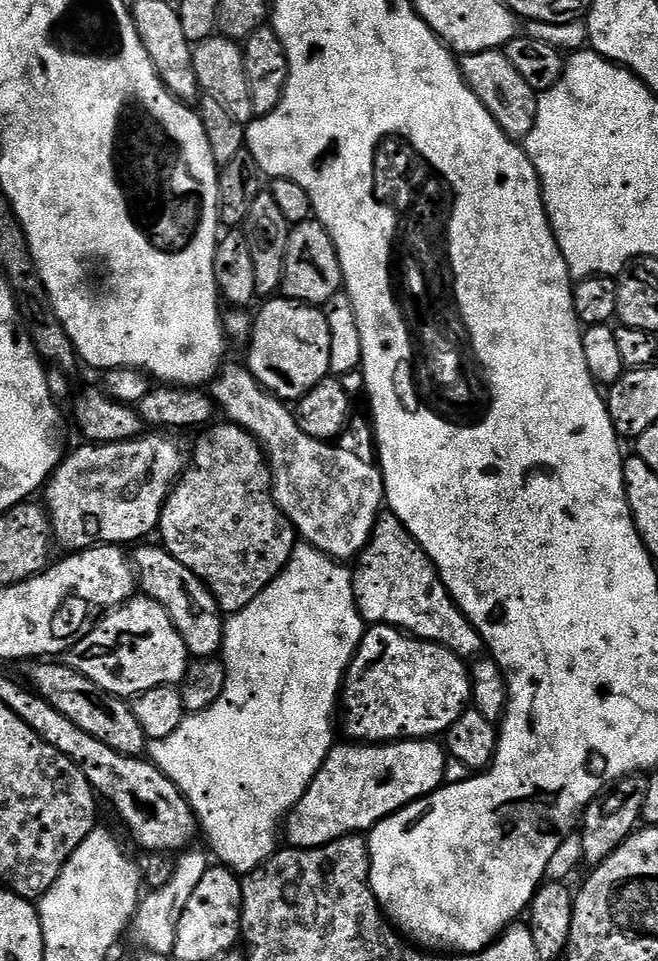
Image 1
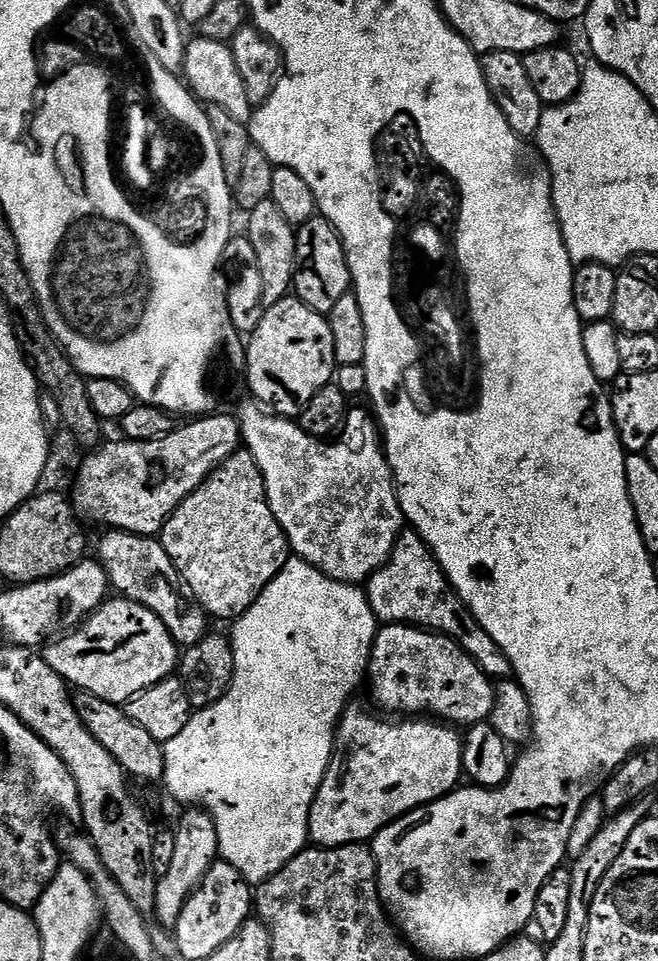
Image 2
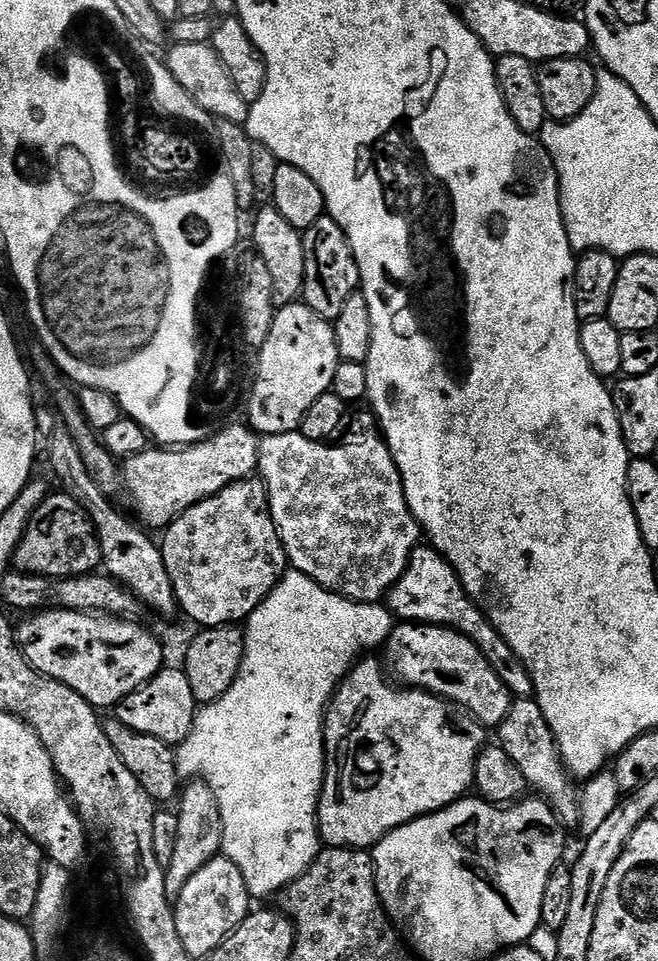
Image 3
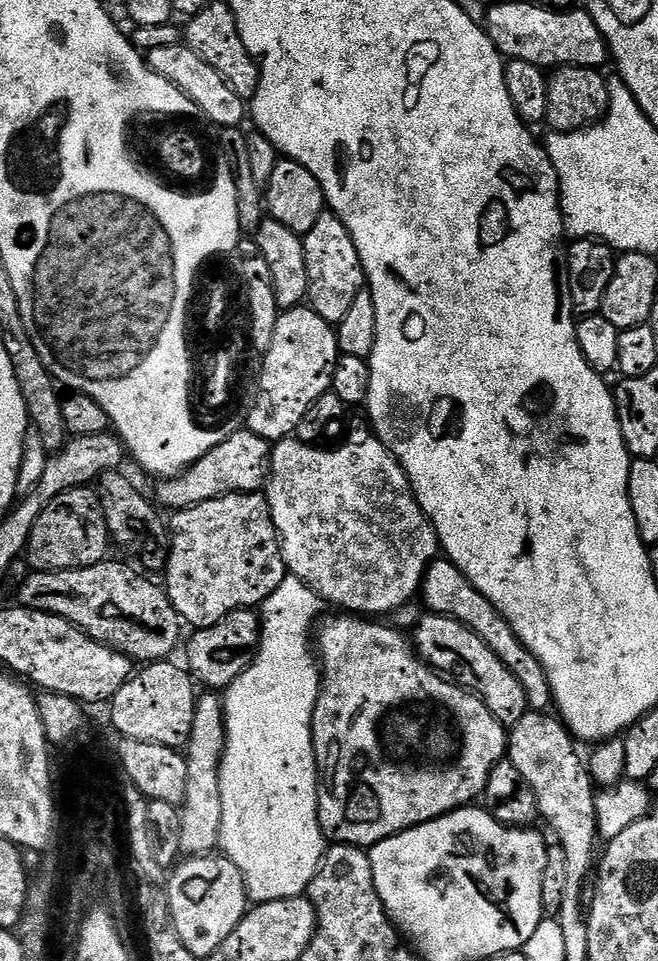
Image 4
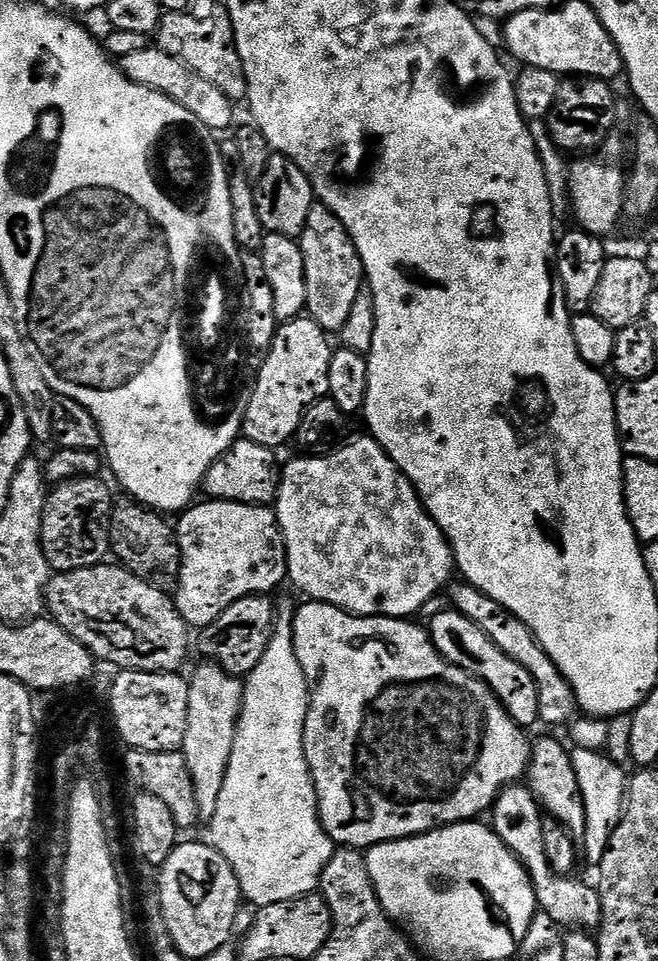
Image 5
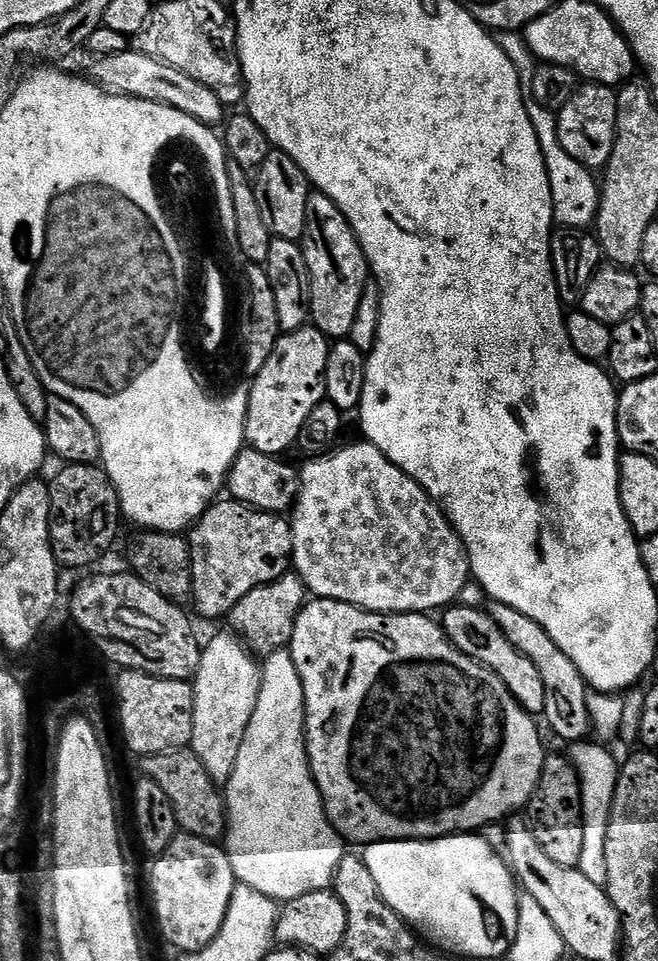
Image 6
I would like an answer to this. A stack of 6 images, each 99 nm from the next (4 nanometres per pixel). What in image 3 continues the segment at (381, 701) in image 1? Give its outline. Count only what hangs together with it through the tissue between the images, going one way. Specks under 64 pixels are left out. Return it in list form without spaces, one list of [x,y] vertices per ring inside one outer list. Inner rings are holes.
[[[400,622],[382,645],[388,659],[387,667],[401,680],[401,685],[412,690],[431,692],[433,697],[448,701],[464,709],[475,723],[485,729],[499,729],[510,712],[514,699],[511,690],[494,674],[482,650],[462,634],[441,624]]]

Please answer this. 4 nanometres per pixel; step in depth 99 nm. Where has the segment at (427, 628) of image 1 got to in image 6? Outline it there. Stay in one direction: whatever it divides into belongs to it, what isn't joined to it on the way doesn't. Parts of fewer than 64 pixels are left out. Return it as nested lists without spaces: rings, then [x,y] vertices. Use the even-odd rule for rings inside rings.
[[[492,600],[489,605],[486,611],[490,619],[499,626],[502,634],[506,634],[506,638],[510,638],[510,644],[516,650],[526,654],[526,658],[534,662],[538,674],[542,674],[542,686],[546,686],[546,706],[542,716],[543,719],[548,719],[553,734],[561,736],[562,739],[568,740],[567,742],[583,741],[590,732],[586,698],[584,697],[586,685],[580,676],[580,671],[574,666],[574,662],[570,662],[566,654],[562,654],[554,638],[550,638],[550,634],[546,634],[546,630],[538,626],[534,618],[526,618],[522,610],[514,610],[514,606],[506,606],[497,600]]]

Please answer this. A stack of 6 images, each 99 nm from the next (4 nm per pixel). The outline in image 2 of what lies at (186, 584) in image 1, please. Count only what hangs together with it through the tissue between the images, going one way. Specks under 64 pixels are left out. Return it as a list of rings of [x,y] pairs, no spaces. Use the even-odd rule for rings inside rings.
[[[108,530],[105,533],[100,540],[98,562],[104,567],[107,583],[111,587],[113,584],[120,591],[117,593],[122,594],[123,599],[138,602],[154,614],[158,614],[158,618],[162,618],[166,630],[170,630],[177,645],[189,648],[202,642],[202,638],[210,632],[208,611],[189,599],[182,591],[180,571],[174,566],[170,554],[166,554],[159,539],[115,530]]]

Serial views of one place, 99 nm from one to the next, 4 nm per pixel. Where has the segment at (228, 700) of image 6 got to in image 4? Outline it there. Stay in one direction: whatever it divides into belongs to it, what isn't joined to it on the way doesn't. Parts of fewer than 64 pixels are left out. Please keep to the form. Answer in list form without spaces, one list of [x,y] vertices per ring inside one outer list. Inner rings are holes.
[[[210,692],[204,695],[197,699],[194,730],[190,730],[190,738],[186,745],[186,798],[184,803],[179,805],[182,818],[180,851],[188,858],[215,853],[220,842],[222,826],[220,760],[224,756],[226,742],[223,701]]]

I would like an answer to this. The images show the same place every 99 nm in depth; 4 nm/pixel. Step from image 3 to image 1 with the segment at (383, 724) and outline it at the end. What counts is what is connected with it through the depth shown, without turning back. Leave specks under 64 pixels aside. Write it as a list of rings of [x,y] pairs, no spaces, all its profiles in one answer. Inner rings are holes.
[[[425,738],[398,740],[391,746],[334,746],[328,751],[328,763],[320,767],[307,794],[286,817],[287,843],[293,848],[321,848],[343,836],[367,833],[415,800],[431,797],[450,765],[449,757],[442,752],[440,756],[432,744]]]

